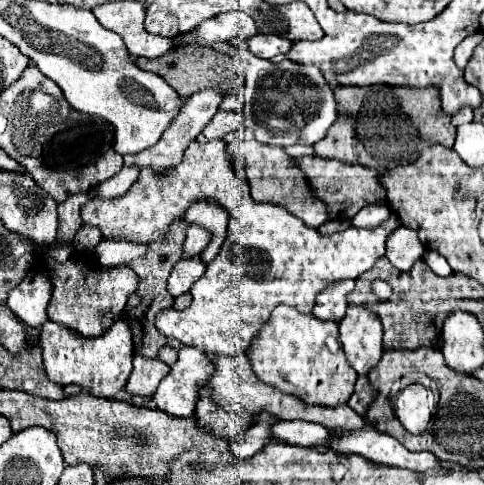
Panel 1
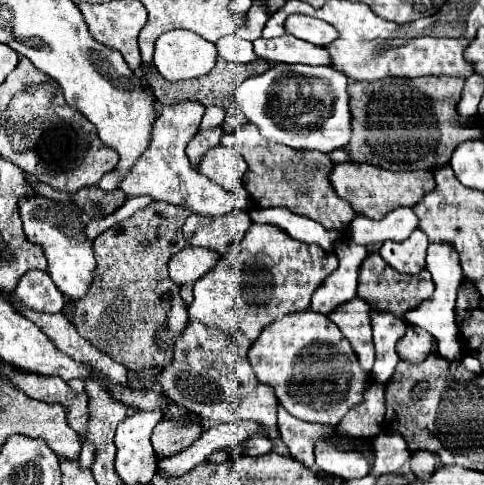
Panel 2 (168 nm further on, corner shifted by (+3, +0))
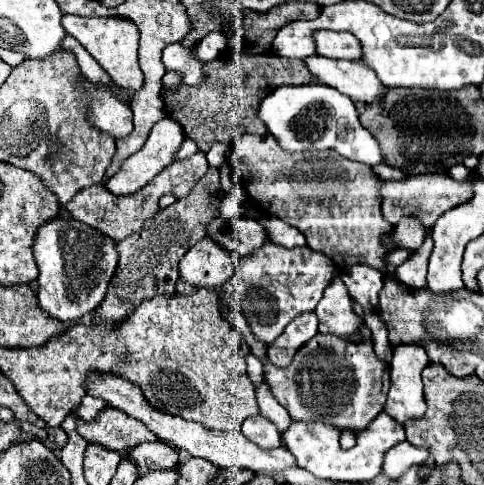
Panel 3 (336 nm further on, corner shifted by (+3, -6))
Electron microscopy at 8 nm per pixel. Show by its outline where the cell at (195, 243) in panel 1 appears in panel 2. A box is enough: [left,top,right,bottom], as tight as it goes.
[183,210,251,254]

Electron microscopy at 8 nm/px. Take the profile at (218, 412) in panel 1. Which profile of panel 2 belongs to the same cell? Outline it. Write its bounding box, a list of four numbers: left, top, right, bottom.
[151,420,203,458]

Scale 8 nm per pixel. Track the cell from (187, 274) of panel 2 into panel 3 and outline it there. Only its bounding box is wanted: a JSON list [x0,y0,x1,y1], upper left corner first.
[179,238,233,290]

